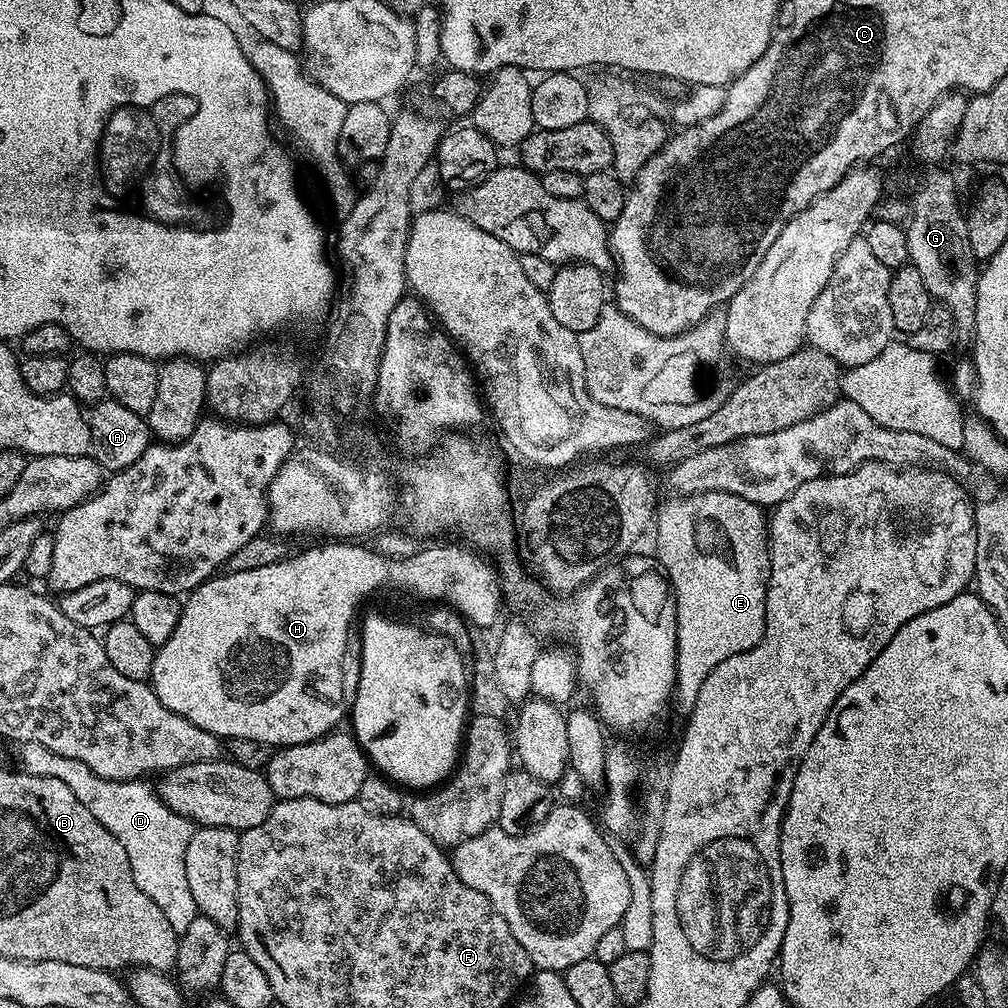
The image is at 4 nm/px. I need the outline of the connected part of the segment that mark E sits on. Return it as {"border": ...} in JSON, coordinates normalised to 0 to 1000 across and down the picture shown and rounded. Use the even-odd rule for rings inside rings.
{"border":[[[692,488],[689,492],[678,494],[663,494],[654,501],[649,513],[649,528],[651,524],[651,544],[653,549],[653,559],[663,573],[667,594],[671,601],[671,659],[670,659],[670,681],[668,683],[667,698],[675,711],[681,712],[687,706],[688,696],[692,692],[692,685],[695,684],[696,677],[703,671],[704,666],[720,653],[727,652],[728,649],[738,648],[746,644],[756,633],[759,627],[759,595],[762,584],[762,564],[764,563],[764,533],[760,523],[760,512],[749,500],[742,500],[740,494],[729,492],[723,488]]]}

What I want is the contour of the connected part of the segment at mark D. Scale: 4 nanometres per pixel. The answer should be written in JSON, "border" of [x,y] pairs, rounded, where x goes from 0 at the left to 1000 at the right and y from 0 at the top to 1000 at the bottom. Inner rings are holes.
{"border":[[[107,774],[107,786],[103,786],[103,794],[99,794],[99,802],[103,802],[103,813],[101,819],[113,827],[121,841],[125,843],[125,849],[129,854],[130,867],[133,868],[133,875],[151,894],[157,896],[158,902],[166,910],[171,911],[171,918],[178,929],[183,926],[192,911],[197,908],[195,897],[188,883],[188,875],[185,870],[185,841],[188,837],[188,831],[193,825],[193,818],[175,805],[169,804],[162,793],[158,791],[156,783],[138,775]]]}

